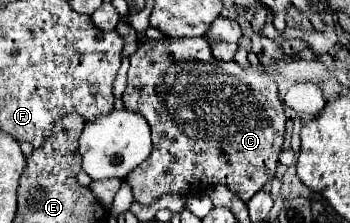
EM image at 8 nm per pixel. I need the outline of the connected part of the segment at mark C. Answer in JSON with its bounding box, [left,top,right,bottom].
[122,37,286,205]

